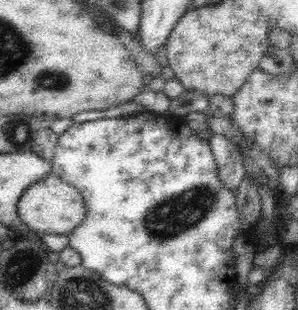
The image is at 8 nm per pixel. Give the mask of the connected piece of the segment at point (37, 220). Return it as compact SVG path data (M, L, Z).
M47 174L45 178L31 184L23 196L19 196L17 213L25 225L31 227L34 235L49 238L55 235L67 235L75 226L79 226L87 214L87 201L77 187L67 183L61 177Z

